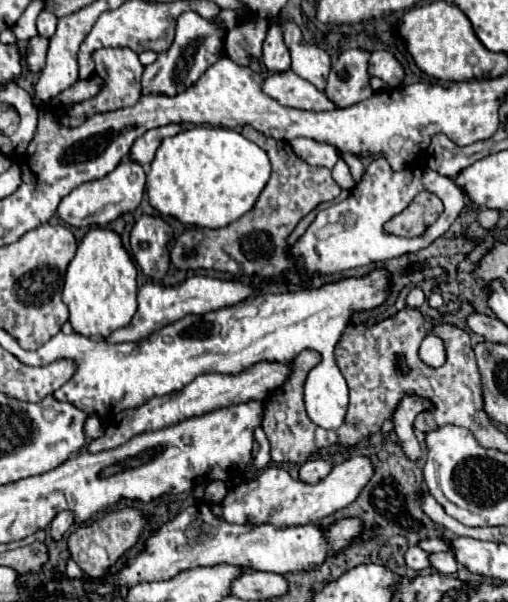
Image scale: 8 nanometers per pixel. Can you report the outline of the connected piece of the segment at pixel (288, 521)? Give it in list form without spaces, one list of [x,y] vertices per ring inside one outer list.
[[[351,457],[337,467],[331,469],[331,473],[319,481],[317,485],[303,483],[299,479],[293,479],[283,467],[269,465],[261,475],[257,475],[251,481],[243,481],[241,485],[227,491],[221,503],[211,505],[211,513],[227,523],[237,525],[263,525],[269,523],[277,529],[283,527],[299,527],[307,523],[315,523],[343,507],[347,507],[351,501],[357,499],[363,485],[371,479],[373,465],[367,457]]]

